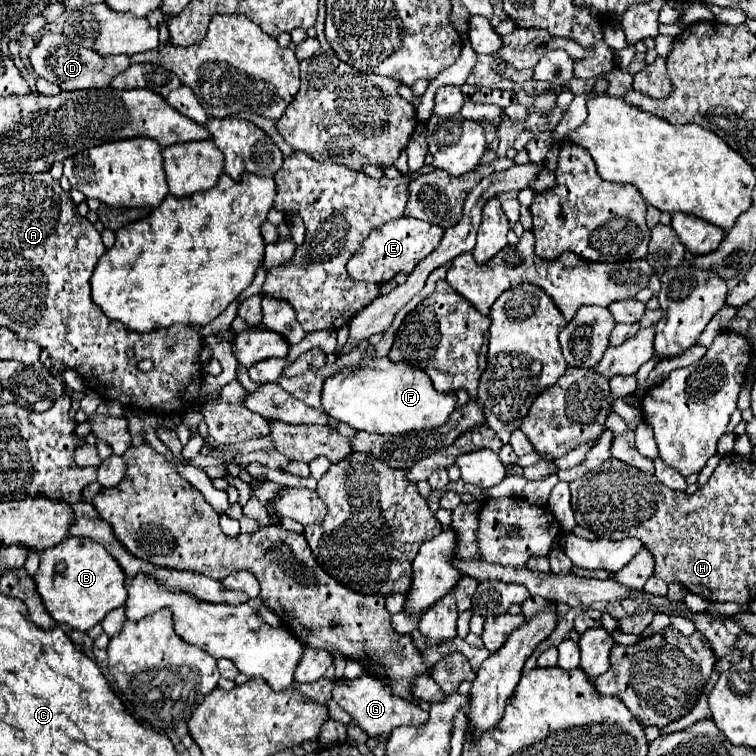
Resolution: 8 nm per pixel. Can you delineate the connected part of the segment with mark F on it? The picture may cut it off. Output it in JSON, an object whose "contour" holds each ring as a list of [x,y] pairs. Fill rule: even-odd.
{"contour":[[[387,357],[371,359],[363,367],[331,375],[323,387],[323,407],[329,417],[367,433],[405,435],[435,429],[449,421],[455,405],[455,393],[439,393],[423,371],[407,363],[393,363]]]}

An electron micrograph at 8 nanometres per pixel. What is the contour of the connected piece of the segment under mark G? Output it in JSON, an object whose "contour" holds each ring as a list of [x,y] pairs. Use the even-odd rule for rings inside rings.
{"contour":[[[363,675],[359,679],[353,679],[353,681],[347,681],[345,685],[337,685],[333,689],[333,701],[345,711],[351,715],[353,723],[357,727],[361,727],[369,737],[375,737],[379,739],[381,743],[385,743],[391,735],[391,731],[395,727],[401,727],[401,725],[423,725],[427,719],[429,719],[429,713],[419,709],[417,705],[409,703],[409,701],[403,701],[395,695],[391,695],[391,691],[387,687],[383,687],[383,683],[379,679],[375,679],[373,675]]]}

